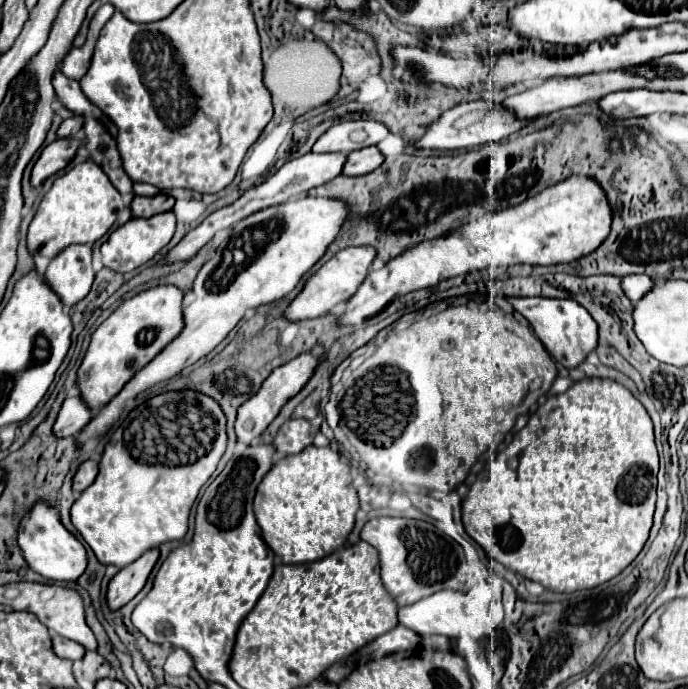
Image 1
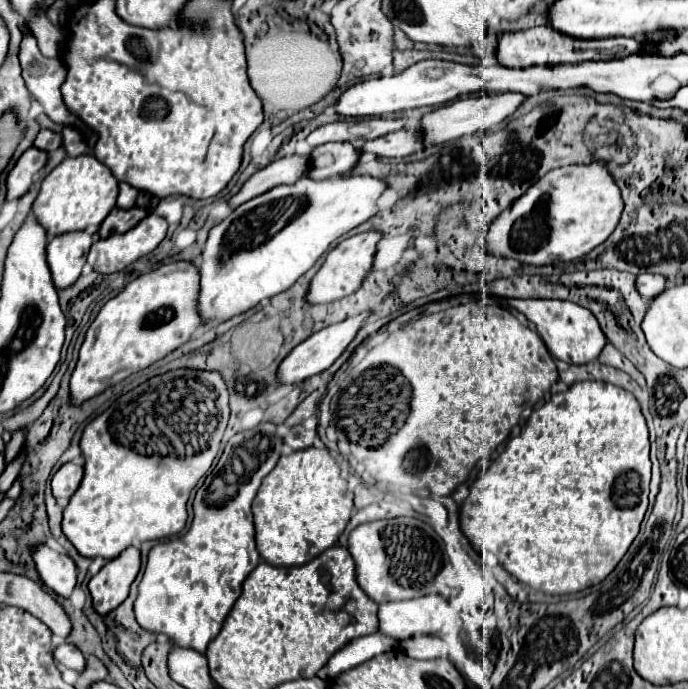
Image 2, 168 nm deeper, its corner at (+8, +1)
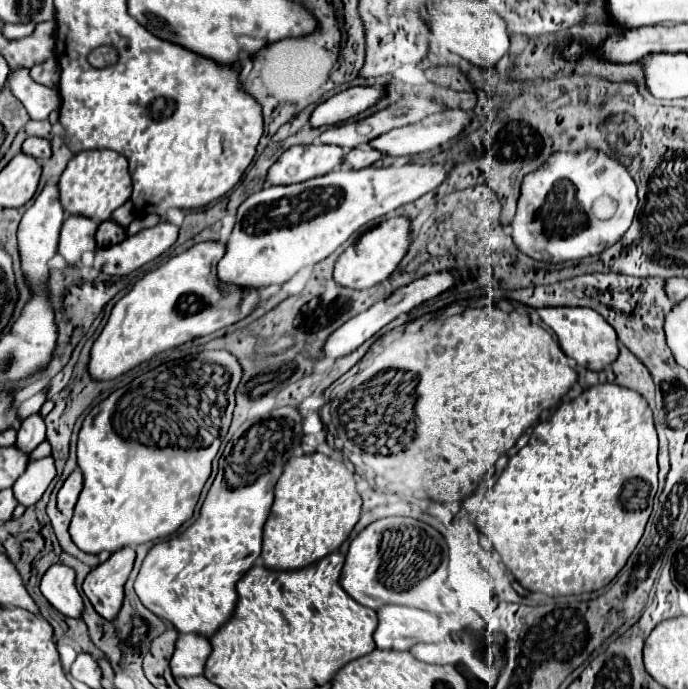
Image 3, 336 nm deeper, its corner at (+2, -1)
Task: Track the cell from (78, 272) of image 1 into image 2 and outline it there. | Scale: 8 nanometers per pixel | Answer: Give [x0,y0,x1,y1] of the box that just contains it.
[47,231,93,287]

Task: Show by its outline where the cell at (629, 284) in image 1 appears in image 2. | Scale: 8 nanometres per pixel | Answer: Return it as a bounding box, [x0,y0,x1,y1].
[637,273,667,301]

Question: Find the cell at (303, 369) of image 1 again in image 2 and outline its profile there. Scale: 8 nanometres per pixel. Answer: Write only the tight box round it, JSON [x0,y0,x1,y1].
[279,311,371,385]

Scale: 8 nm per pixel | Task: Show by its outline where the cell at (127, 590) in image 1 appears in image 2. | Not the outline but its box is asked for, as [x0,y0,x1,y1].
[87,547,139,615]

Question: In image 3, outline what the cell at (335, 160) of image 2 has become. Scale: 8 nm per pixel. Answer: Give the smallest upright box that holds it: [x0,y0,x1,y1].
[267,145,343,185]

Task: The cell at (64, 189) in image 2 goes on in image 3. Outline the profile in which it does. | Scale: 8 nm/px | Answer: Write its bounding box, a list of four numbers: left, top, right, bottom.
[59,151,131,223]

